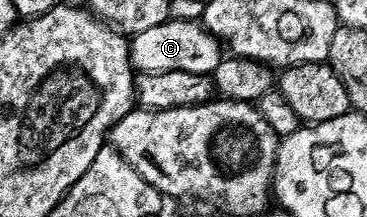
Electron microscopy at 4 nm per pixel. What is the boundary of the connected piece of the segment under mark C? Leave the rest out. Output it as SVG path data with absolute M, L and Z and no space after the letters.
M176 19L154 24L146 32L138 32L130 38L132 65L141 74L154 72L198 72L212 76L222 59L222 43L199 21Z

